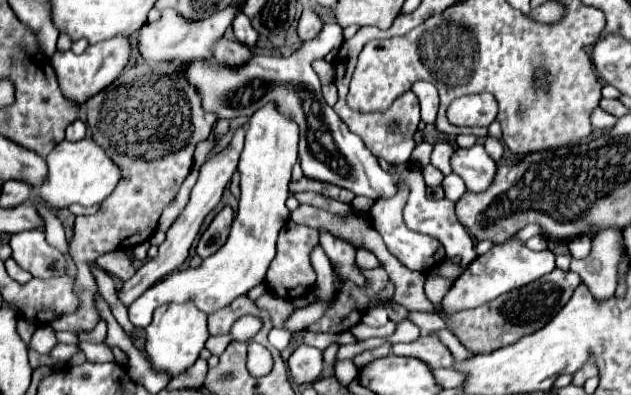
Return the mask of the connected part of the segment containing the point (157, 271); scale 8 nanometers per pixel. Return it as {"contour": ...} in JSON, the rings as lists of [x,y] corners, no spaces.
{"contour":[[[244,127],[238,129],[236,135],[234,135],[234,139],[232,139],[232,143],[230,143],[226,149],[222,149],[220,153],[216,153],[214,157],[210,157],[210,159],[200,167],[200,175],[198,175],[196,185],[192,187],[190,201],[188,201],[188,205],[184,207],[184,211],[178,215],[178,219],[172,223],[172,227],[166,231],[166,239],[164,239],[164,243],[160,245],[158,255],[156,255],[154,259],[144,261],[144,263],[138,267],[136,275],[134,275],[132,279],[128,279],[128,281],[124,283],[124,287],[122,287],[122,291],[118,293],[124,305],[130,305],[132,301],[136,301],[136,297],[140,297],[150,285],[154,285],[154,283],[158,283],[158,279],[164,279],[166,275],[174,273],[174,271],[186,261],[188,251],[190,251],[190,245],[192,245],[194,237],[198,235],[198,229],[200,229],[204,217],[216,207],[216,203],[220,201],[220,197],[222,197],[222,193],[224,193],[224,187],[230,183],[232,173],[234,173],[236,167],[238,167],[238,157],[240,157],[240,153],[242,153],[242,143],[244,143],[244,133],[246,133]]]}

